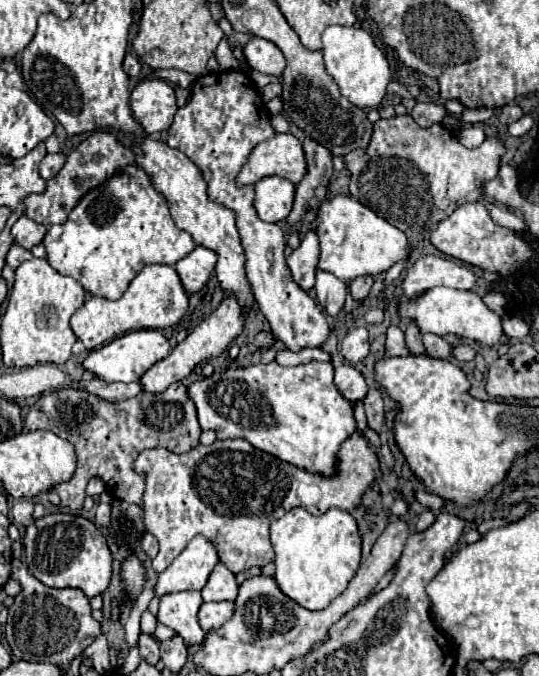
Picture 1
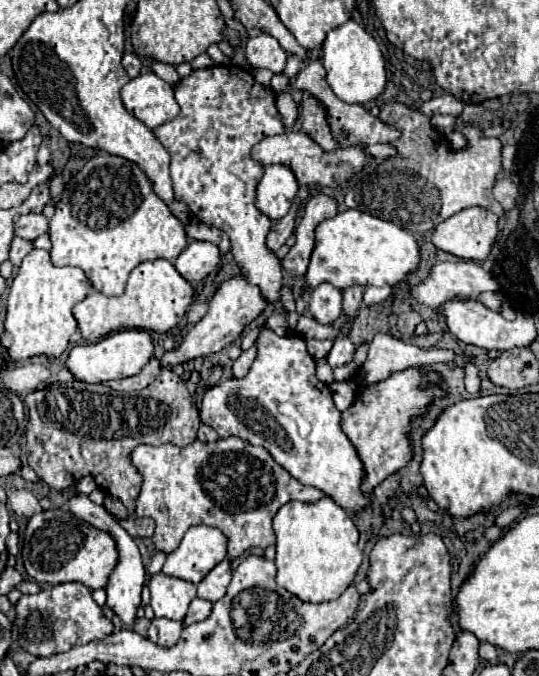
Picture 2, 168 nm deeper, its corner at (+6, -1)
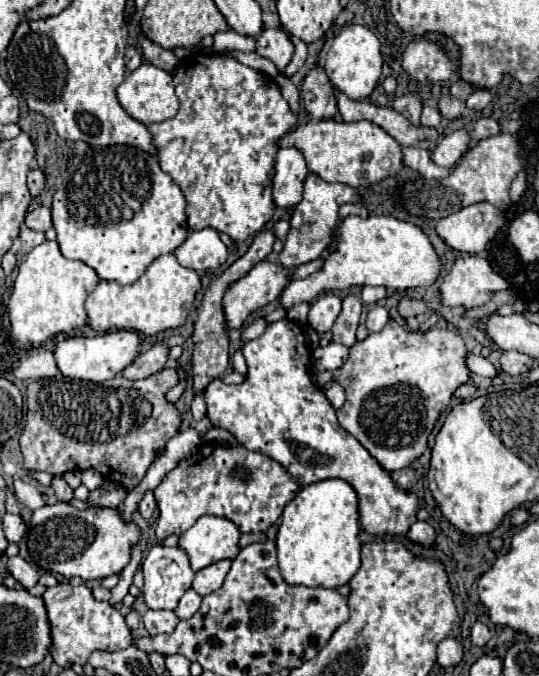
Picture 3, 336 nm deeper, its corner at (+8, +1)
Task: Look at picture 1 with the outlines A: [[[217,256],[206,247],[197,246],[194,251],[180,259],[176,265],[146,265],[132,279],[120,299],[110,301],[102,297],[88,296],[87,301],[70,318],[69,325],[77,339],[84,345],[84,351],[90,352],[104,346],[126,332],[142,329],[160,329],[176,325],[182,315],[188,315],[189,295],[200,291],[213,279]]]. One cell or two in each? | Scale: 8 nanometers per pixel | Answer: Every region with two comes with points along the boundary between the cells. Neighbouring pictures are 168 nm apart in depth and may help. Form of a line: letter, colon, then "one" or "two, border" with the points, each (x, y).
A: two, border (173, 265), (181, 285), (189, 294)

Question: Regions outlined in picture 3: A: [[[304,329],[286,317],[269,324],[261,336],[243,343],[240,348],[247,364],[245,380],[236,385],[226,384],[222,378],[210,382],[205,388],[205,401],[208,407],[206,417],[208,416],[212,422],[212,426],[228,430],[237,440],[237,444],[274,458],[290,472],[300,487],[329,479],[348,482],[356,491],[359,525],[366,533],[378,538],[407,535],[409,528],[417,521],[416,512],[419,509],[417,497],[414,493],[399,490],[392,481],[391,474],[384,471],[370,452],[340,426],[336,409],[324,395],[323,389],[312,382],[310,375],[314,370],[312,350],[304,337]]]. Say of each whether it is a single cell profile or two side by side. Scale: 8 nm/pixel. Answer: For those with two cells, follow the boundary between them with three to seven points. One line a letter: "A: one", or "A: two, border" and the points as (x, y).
A: one

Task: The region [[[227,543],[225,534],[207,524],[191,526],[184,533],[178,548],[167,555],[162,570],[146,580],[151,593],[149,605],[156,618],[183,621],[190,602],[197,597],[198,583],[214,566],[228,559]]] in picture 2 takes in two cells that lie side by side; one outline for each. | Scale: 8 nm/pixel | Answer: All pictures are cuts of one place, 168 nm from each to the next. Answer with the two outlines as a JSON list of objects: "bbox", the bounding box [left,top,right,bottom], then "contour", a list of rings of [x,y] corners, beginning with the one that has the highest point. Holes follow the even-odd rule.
[{"bbox":[161,526,228,585],"contour":[[[191,526],[178,548],[167,555],[161,571],[198,585],[214,566],[228,559],[227,543],[225,534],[214,526]]]},{"bbox":[146,571,197,621],"contour":[[[162,571],[146,580],[151,597],[149,605],[152,607],[156,618],[169,618],[169,620],[183,621],[188,611],[188,606],[193,598],[197,597],[197,585],[182,578],[170,577]]]}]

